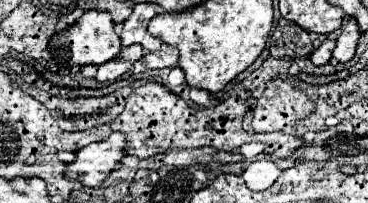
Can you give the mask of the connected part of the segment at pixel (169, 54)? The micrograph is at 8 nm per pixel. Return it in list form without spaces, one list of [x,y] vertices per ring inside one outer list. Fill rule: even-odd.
[[[162,45],[158,51],[154,53],[146,53],[142,55],[136,63],[134,63],[134,73],[142,73],[146,69],[162,69],[162,67],[176,67],[178,63],[178,51],[170,45]]]

